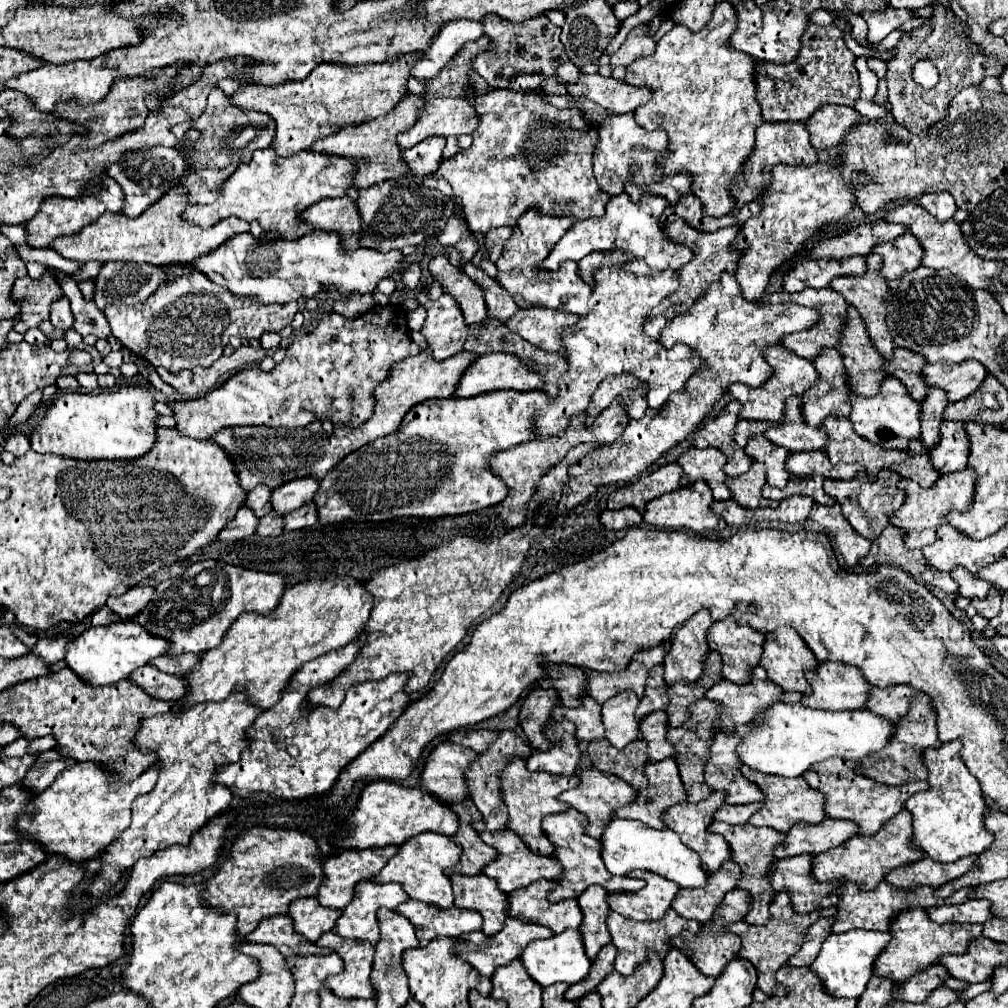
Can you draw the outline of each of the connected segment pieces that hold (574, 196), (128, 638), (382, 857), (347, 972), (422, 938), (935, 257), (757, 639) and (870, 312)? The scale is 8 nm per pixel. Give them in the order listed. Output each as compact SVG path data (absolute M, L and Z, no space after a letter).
M496 88L476 98L476 112L480 124L472 134L474 144L468 150L460 150L454 158L444 160L436 172L438 178L450 182L454 196L462 204L466 224L472 232L486 234L490 228L498 226L514 228L518 218L532 208L548 216L570 216L576 220L604 214L604 206L610 196L598 188L592 174L592 154L598 132L586 124L580 110L558 110L550 106L544 96L534 92L512 92Z
M118 622L118 624L110 624L110 626L88 628L86 632L82 632L78 638L74 638L66 646L64 662L86 684L102 686L102 684L114 684L122 678L128 678L130 672L144 666L148 662L148 658L162 656L166 650L168 650L168 642L148 634L140 624Z
M384 846L384 848L368 848L368 850L346 850L346 852L340 852L336 858L328 858L322 864L324 866L324 880L318 888L318 896L316 896L318 902L326 908L342 910L354 898L354 886L360 880L374 878L396 852L398 852L396 846Z
M330 930L324 932L316 944L334 950L344 960L344 972L328 976L324 980L326 988L330 988L338 998L374 998L376 992L370 982L374 946L370 942L346 940Z
M406 900L396 908L396 912L414 924L420 946L426 946L434 938L458 938L482 928L482 916L478 912L462 910L456 906L438 908L418 900Z
M904 204L904 206L898 206L894 210L890 210L884 220L888 222L898 222L898 224L904 224L916 238L918 242L922 244L924 248L924 254L922 254L922 266L926 268L948 268L952 274L958 274L962 276L972 288L990 288L990 290L998 290L1002 292L1004 286L1000 282L990 282L994 278L998 278L1002 274L1002 262L994 262L994 260L982 260L978 258L970 246L966 244L966 240L962 238L962 232L960 232L960 226L954 222L954 220L948 220L948 222L938 222L934 220L934 216L930 216L922 206L918 204Z
M726 618L720 622L714 622L710 630L706 632L708 648L718 652L722 658L722 678L732 684L746 684L750 682L750 668L760 662L762 646L764 646L764 634L750 628L748 624L738 624L734 618Z
M868 254L866 256L866 272L862 276L840 276L838 280L834 280L834 284L830 284L830 288L834 288L834 292L842 294L846 298L848 304L852 304L864 324L866 324L866 332L874 344L874 348L882 354L882 356L892 356L892 350L894 350L894 342L890 338L890 332L888 332L888 326L884 322L886 318L886 306L882 304L882 298L888 296L888 286L886 286L886 280L880 276L880 268L882 268L882 258L878 254Z

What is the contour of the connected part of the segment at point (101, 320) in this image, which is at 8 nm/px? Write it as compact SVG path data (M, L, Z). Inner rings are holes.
M47 268L47 270L56 273L59 272L58 280L60 282L60 286L64 295L69 299L72 314L74 314L74 330L76 330L76 332L80 332L82 336L86 336L86 334L94 334L96 338L108 338L108 336L110 336L110 328L108 328L108 322L106 322L106 318L104 318L104 314L94 306L94 302L84 300L78 288L78 283L59 270L51 268Z

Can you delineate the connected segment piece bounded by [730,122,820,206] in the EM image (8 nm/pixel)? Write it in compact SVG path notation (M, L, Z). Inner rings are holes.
M764 122L764 124L760 124L756 128L754 152L746 160L746 164L744 164L744 168L740 172L740 178L734 180L734 184L730 184L730 196L734 196L734 200L744 206L762 192L762 188L770 180L772 166L776 166L778 162L780 164L792 164L792 166L812 166L818 160L818 152L820 150L810 146L808 130L806 130L806 126L802 122L794 122L794 124L770 124L770 122Z

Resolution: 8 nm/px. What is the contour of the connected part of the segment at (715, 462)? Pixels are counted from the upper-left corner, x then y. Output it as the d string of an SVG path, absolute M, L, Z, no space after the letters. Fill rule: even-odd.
M688 448L676 462L682 466L688 484L696 480L704 480L710 486L714 500L730 500L732 492L724 484L726 474L722 466L726 464L726 456L722 452L714 448L706 448L706 450Z

